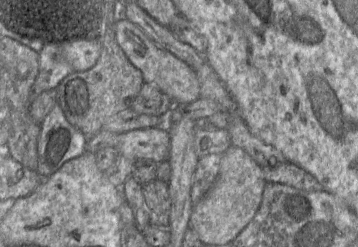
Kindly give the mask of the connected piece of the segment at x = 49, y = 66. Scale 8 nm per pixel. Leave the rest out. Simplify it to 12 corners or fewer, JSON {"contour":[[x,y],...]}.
{"contour":[[46,43],[31,101],[56,89],[73,71],[61,43]]}

